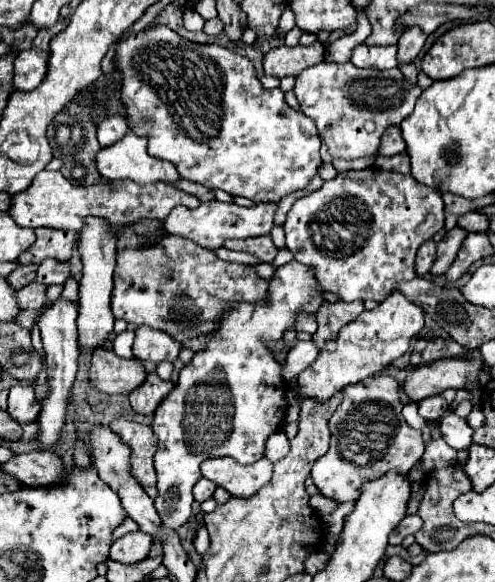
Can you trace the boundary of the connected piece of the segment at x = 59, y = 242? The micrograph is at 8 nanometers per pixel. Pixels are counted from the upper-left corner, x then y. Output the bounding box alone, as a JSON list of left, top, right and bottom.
[19,228,75,264]

